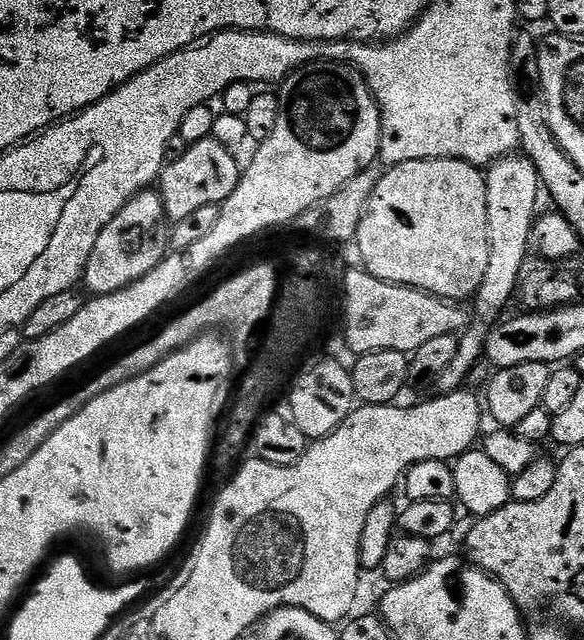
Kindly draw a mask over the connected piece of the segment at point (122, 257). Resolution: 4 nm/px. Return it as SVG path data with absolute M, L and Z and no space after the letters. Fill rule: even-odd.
M150 188L141 191L140 194L136 194L117 213L115 220L111 220L111 224L107 224L107 228L103 228L103 232L99 232L99 240L95 240L95 248L85 265L83 286L90 290L88 292L90 295L98 296L100 294L114 294L131 284L135 284L137 280L147 276L147 272L151 272L151 268L155 268L166 258L167 251L170 249L170 233L171 223L165 217L165 209L163 208L163 200L160 193L156 189Z

